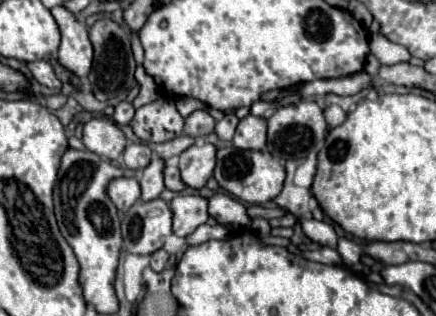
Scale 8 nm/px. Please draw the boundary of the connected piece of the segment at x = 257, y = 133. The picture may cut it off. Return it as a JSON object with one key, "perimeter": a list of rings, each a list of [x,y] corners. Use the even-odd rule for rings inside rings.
{"perimeter":[[[247,115],[245,119],[239,121],[233,145],[239,149],[263,149],[265,147],[265,133],[267,133],[267,121],[263,117]]]}

